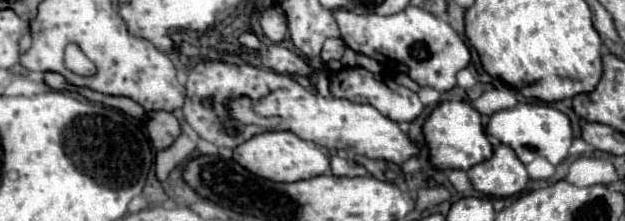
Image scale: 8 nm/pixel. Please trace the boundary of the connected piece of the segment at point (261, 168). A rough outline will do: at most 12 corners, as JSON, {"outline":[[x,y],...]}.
{"outline":[[290,131],[234,149],[250,173],[294,183],[330,173],[330,159]]}

